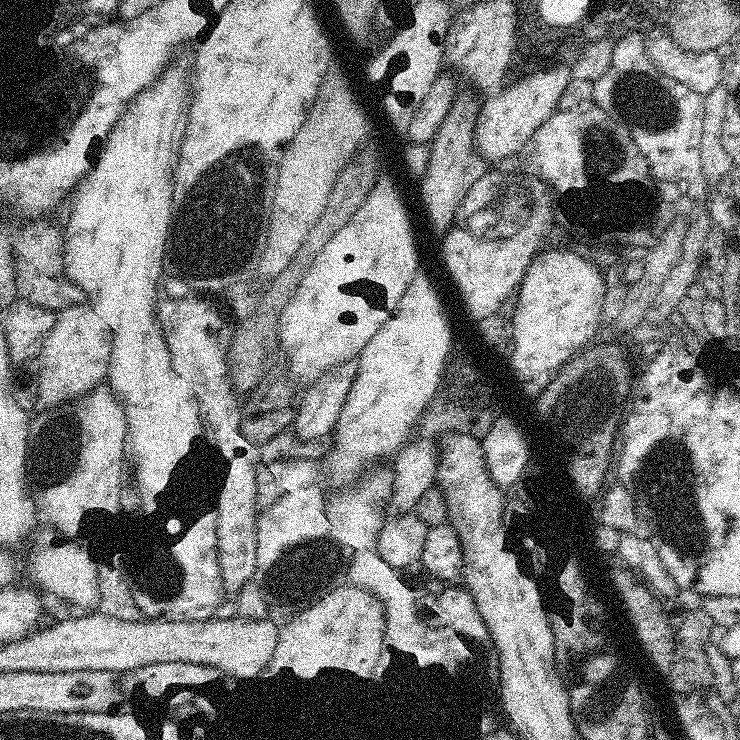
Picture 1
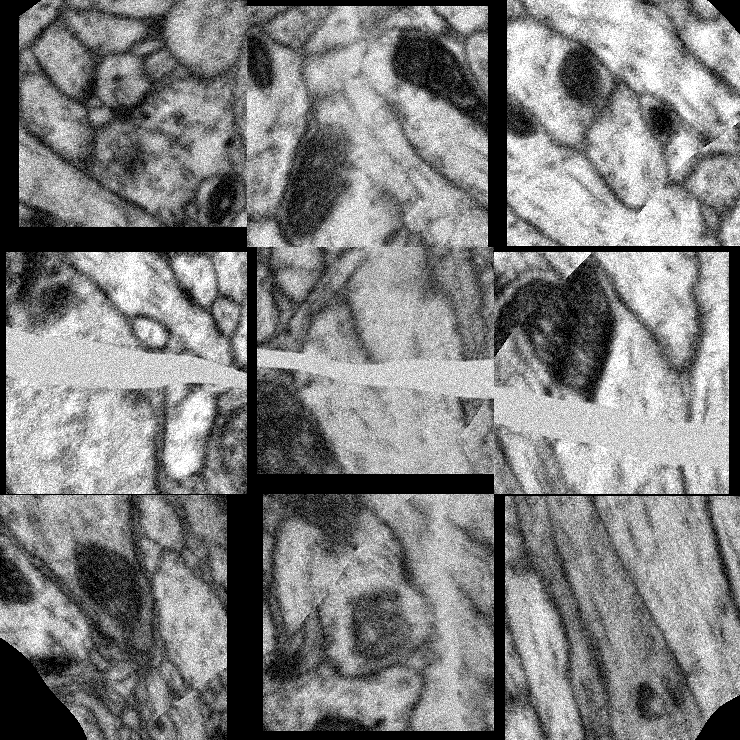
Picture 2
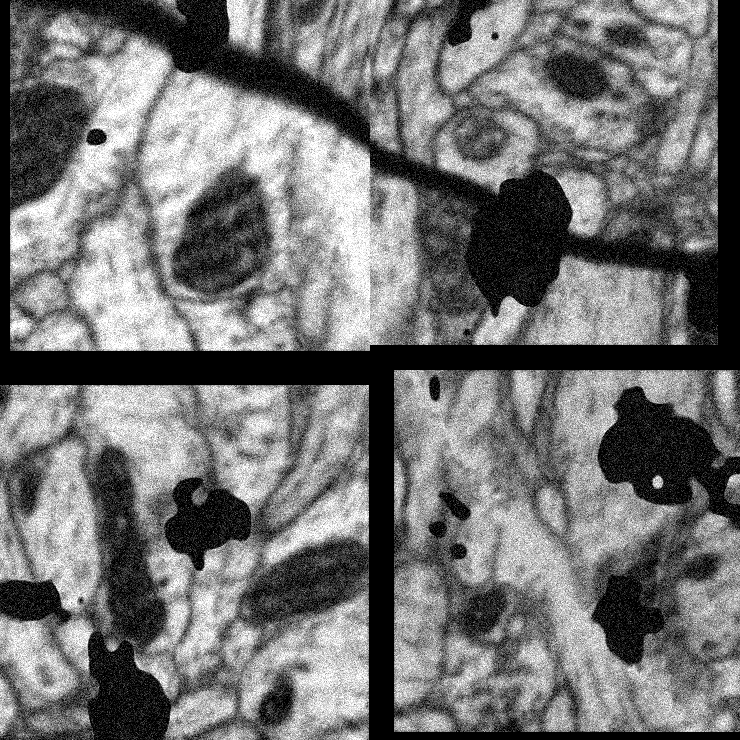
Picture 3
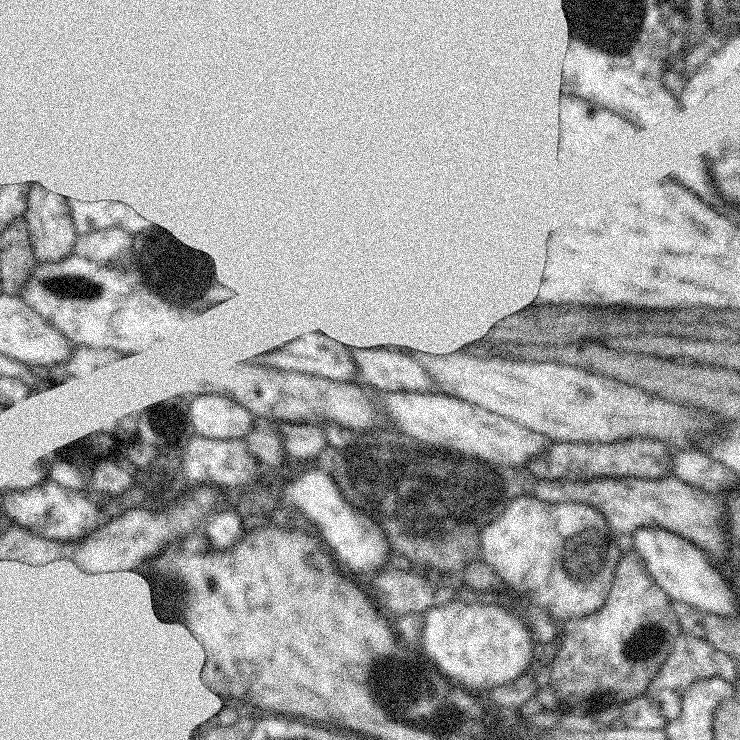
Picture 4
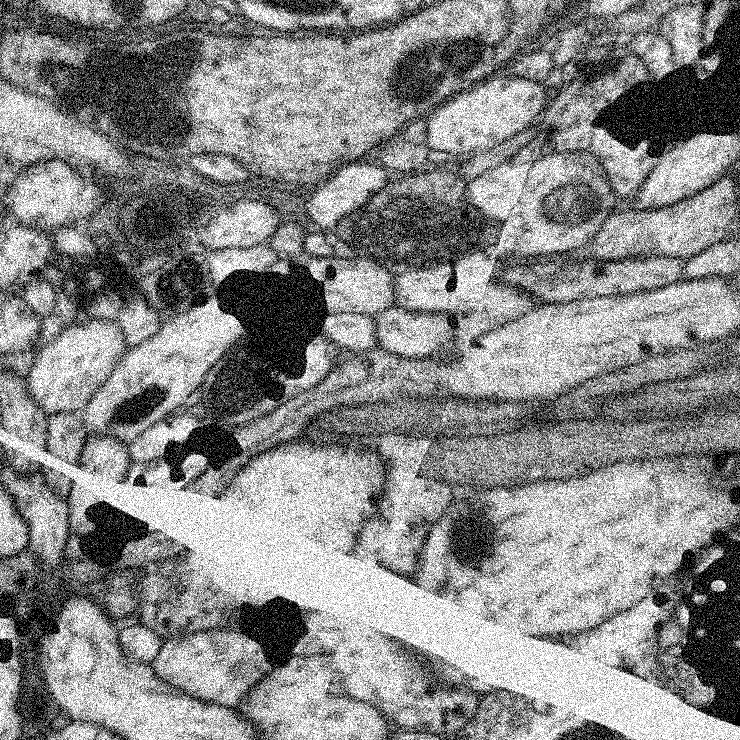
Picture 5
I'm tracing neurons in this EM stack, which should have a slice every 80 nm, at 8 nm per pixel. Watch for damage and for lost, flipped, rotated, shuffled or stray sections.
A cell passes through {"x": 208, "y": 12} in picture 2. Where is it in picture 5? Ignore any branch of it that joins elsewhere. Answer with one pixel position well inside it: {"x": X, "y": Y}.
{"x": 68, "y": 372}

